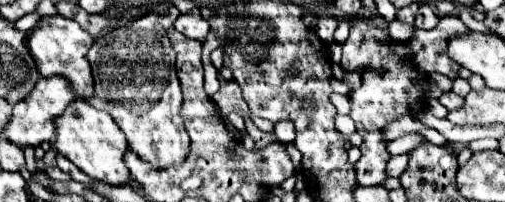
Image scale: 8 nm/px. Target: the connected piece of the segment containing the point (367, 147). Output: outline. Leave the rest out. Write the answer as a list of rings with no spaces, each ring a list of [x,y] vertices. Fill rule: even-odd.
[[[355,17],[349,19],[351,33],[349,39],[343,45],[343,59],[341,67],[345,71],[361,71],[361,87],[349,95],[351,101],[351,113],[349,117],[355,121],[357,131],[363,133],[363,145],[361,145],[361,159],[355,163],[357,181],[361,185],[383,185],[387,179],[385,167],[389,161],[387,141],[385,141],[385,125],[397,121],[405,113],[417,113],[427,109],[425,99],[425,79],[427,75],[441,73],[441,75],[459,75],[459,65],[449,59],[447,53],[447,41],[451,35],[468,33],[469,28],[465,27],[457,17],[441,17],[439,25],[431,31],[415,29],[413,37],[409,41],[395,41],[387,37],[385,29],[373,27],[371,23]],[[403,45],[411,51],[409,57],[399,57],[393,47]]]

